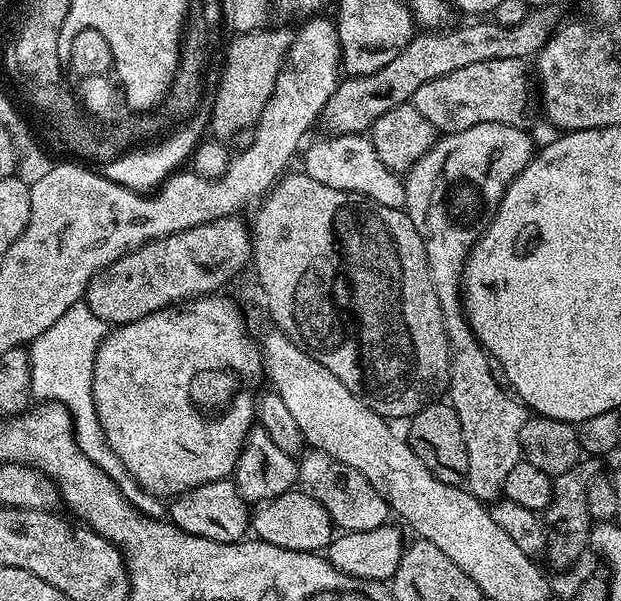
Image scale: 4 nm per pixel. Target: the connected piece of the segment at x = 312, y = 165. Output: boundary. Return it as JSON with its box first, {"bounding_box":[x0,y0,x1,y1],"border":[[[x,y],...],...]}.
{"bounding_box":[302,134,406,208],"border":[[[336,134],[328,139],[332,140],[316,140],[302,152],[303,171],[307,172],[310,178],[314,178],[314,182],[322,182],[322,186],[334,186],[334,190],[365,196],[367,200],[373,200],[382,206],[404,208],[406,190],[403,179],[397,173],[391,172],[386,162],[382,162],[382,158],[378,158],[367,135]]]}

